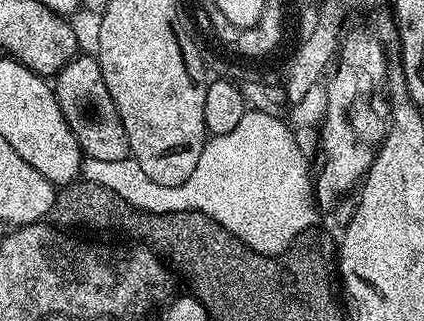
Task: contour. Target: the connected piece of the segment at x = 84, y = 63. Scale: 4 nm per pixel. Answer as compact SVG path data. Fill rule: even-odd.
M78 54L68 60L57 71L51 87L71 134L75 134L75 142L79 142L82 157L95 158L96 161L118 161L130 157L123 118L119 118L115 98L111 98L111 90L107 90L107 82L103 82L103 70L96 55Z

